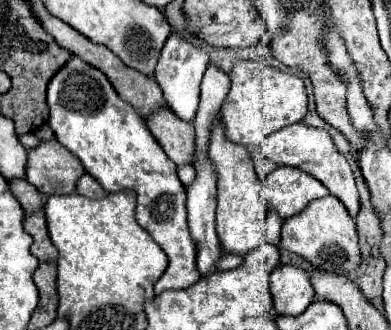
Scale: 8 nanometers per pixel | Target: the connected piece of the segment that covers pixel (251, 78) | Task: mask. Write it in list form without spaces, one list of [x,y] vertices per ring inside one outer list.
[[[236,60],[232,70],[228,72],[228,78],[232,82],[232,88],[220,110],[220,122],[224,124],[226,138],[234,144],[262,146],[268,134],[300,122],[308,110],[308,98],[302,78],[280,72],[266,62]]]

